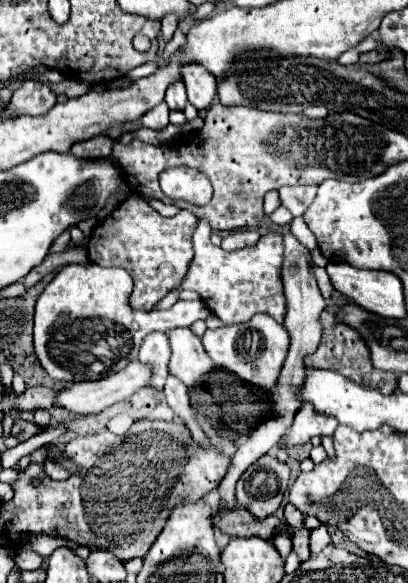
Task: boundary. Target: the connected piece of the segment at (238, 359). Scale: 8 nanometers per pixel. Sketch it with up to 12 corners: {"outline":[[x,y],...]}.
{"outline":[[272,316],[206,330],[216,366],[268,394],[290,338]]}

